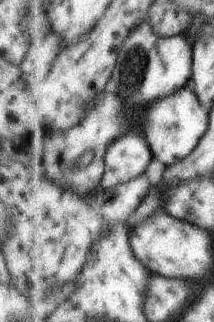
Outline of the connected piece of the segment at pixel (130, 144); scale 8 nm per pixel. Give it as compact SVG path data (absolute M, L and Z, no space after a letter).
M140 128L123 135L107 149L104 178L96 189L97 193L139 177L153 157L152 149Z

